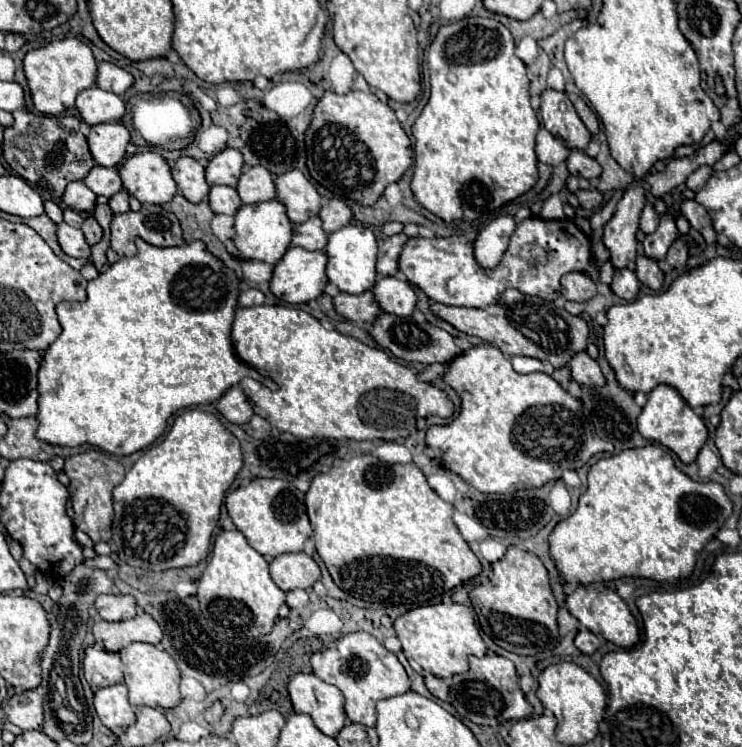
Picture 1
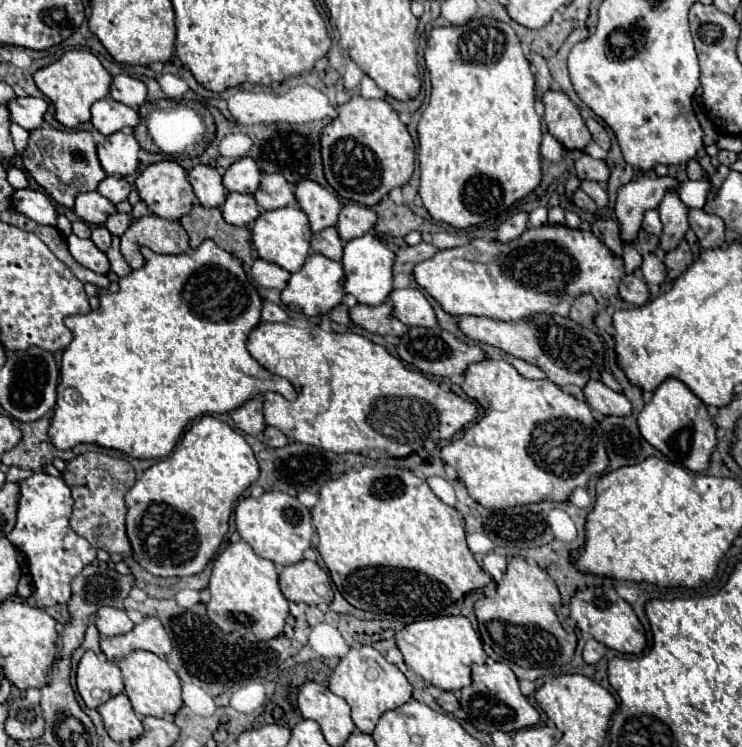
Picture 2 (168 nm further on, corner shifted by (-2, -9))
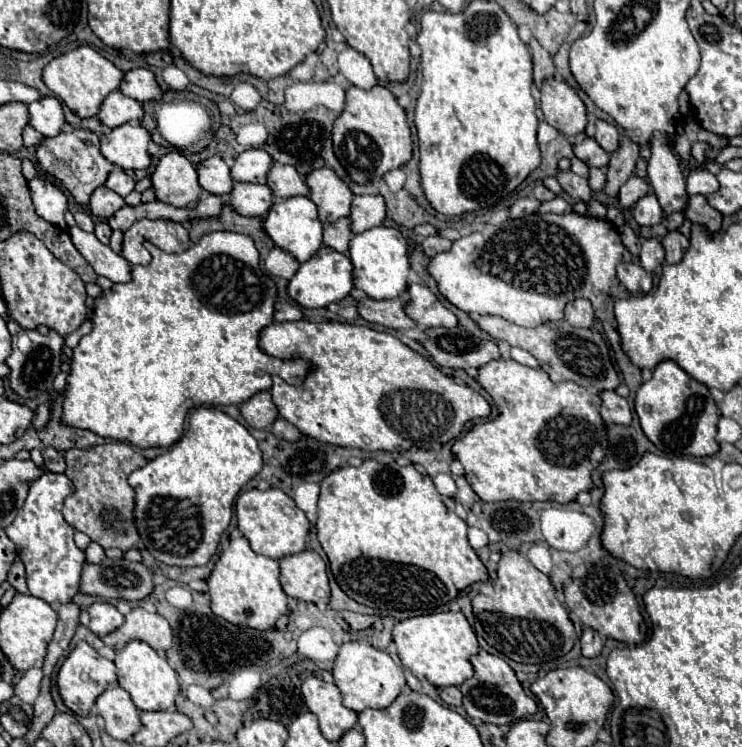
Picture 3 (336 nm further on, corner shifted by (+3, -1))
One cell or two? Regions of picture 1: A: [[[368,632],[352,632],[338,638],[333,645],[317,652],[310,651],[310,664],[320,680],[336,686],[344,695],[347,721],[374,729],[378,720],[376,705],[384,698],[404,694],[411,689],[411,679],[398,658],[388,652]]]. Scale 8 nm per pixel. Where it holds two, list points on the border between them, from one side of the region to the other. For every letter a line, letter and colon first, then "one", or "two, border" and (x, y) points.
A: one

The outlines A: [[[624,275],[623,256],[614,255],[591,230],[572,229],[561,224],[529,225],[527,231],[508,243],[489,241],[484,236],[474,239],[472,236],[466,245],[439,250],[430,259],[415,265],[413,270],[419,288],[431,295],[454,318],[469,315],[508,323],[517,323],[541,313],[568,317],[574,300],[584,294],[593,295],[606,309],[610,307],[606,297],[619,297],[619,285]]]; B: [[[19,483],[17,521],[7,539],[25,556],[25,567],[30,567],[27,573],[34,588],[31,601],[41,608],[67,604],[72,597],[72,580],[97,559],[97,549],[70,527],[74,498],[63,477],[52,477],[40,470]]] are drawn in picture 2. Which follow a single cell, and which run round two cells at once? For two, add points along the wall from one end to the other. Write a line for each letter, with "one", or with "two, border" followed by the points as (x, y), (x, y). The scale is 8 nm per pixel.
A: one
B: one

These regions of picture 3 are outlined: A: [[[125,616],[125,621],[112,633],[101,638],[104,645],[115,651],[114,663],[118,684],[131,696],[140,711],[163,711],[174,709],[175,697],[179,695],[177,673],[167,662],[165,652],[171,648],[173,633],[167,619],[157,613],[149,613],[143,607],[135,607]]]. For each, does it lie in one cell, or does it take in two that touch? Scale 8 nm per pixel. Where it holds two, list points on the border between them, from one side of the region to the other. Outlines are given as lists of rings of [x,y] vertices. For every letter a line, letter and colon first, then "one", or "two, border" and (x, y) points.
A: two, border (117, 651), (129, 640), (138, 639), (143, 640), (164, 654)

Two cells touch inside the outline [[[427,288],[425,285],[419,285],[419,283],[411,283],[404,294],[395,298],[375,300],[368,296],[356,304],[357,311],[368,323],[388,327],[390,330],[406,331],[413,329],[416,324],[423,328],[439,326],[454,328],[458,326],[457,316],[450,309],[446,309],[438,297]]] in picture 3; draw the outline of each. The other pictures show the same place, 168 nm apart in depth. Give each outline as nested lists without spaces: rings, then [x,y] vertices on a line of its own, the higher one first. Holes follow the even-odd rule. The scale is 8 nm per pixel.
[[[411,283],[407,287],[405,293],[408,294],[408,300],[404,305],[405,314],[423,328],[458,326],[457,316],[450,309],[446,309],[438,297],[427,288],[419,283]]]
[[[404,293],[391,299],[375,300],[369,296],[361,299],[357,306],[359,315],[374,325],[388,327],[390,330],[410,330],[415,323],[405,314],[404,305],[407,304],[408,294]]]

